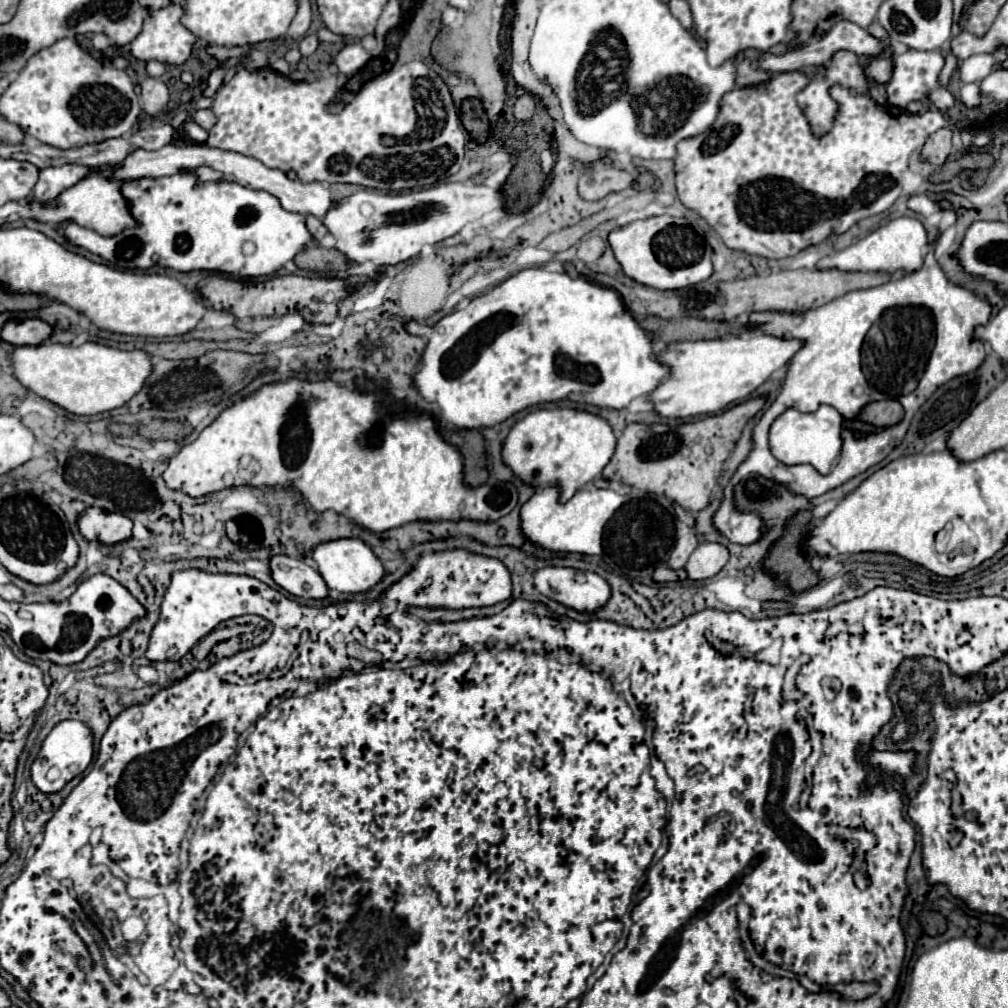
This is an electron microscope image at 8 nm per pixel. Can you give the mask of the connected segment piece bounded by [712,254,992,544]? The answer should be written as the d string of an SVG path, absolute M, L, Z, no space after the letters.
M928 254L918 272L890 280L876 288L848 292L830 304L804 314L752 312L746 322L748 332L762 332L776 338L798 338L804 346L792 356L776 400L752 430L752 450L734 472L728 488L724 490L720 508L712 516L716 530L734 544L752 544L760 538L760 516L736 512L732 506L732 488L740 478L748 478L752 474L772 478L772 470L776 466L784 466L770 454L768 448L768 428L784 410L798 408L802 412L814 412L820 404L828 404L840 412L856 414L866 404L886 398L894 398L904 406L906 414L902 422L886 428L884 432L854 438L850 430L843 430L840 460L828 474L820 474L810 464L784 466L794 476L790 482L790 490L794 494L814 498L838 488L870 466L882 462L890 450L902 442L916 410L936 392L938 386L956 376L978 370L984 362L984 344L972 342L972 332L976 326L988 322L990 310L990 304L974 292L950 284L934 254Z

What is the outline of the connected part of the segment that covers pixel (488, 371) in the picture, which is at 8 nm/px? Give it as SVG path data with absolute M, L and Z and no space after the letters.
M544 268L520 270L488 294L472 298L466 308L454 310L430 326L426 338L428 344L412 386L424 402L438 406L440 418L460 430L490 428L524 408L558 402L578 392L584 392L584 400L596 408L622 410L634 398L650 394L670 372L654 360L652 340L624 308L616 290Z

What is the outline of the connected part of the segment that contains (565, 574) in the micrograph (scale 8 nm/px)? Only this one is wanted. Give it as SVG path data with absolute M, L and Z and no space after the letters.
M542 568L534 574L534 584L540 594L544 594L550 600L556 600L576 612L592 614L592 612L600 610L602 606L606 606L606 602L610 600L610 584L594 572L584 572L584 582L578 582L572 568Z

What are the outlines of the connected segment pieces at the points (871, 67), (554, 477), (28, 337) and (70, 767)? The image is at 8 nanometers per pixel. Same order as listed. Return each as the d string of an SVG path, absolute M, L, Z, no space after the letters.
M878 56L878 58L870 60L868 66L866 66L866 74L868 74L868 78L876 80L878 84L884 84L886 80L890 80L890 72L892 72L890 58L884 58L884 56Z
M544 408L530 412L512 426L502 444L502 462L516 478L534 488L556 484L560 488L560 502L566 502L586 482L600 476L602 468L614 454L614 448L614 432L600 416L570 408Z
M38 318L8 320L2 328L2 340L12 346L38 346L52 334L52 326Z
M62 720L54 730L46 736L42 750L38 758L32 764L32 782L38 790L52 794L62 790L74 776L82 774L88 764L92 762L92 732L86 728L86 724L78 720Z

